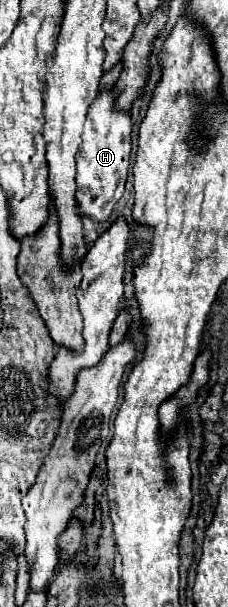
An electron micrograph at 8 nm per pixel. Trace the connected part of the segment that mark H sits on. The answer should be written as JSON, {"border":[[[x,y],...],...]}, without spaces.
{"border":[[[112,89],[98,93],[96,101],[88,109],[80,151],[76,153],[76,203],[80,213],[96,223],[104,223],[110,219],[114,205],[124,193],[124,183],[130,165],[130,133],[132,117],[130,113],[114,111]]]}

